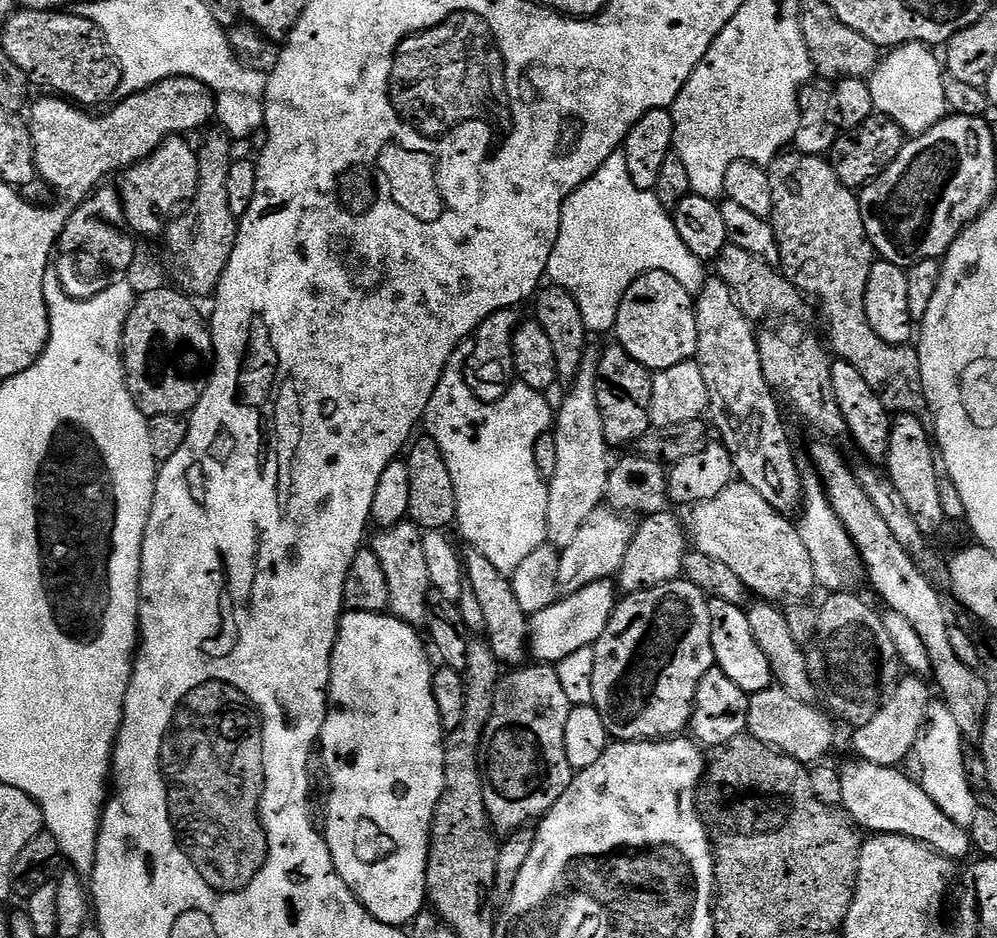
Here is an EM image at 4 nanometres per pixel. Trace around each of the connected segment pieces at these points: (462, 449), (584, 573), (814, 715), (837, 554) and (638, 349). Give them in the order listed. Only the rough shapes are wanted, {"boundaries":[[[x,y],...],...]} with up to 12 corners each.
{"boundaries":[[[445,368],[422,421],[456,524],[511,574],[548,540],[549,397]],[[601,506],[560,552],[560,591],[615,577],[634,531]],[[773,686],[749,697],[747,733],[810,766],[834,722]],[[819,476],[802,480],[800,537],[821,589],[844,590],[856,547]],[[662,270],[626,290],[614,336],[653,373],[698,350],[693,293]]]}

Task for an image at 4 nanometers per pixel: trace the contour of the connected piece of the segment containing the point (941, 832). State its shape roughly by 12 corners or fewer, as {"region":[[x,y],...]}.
{"region":[[843,766],[841,805],[861,829],[909,836],[963,862],[969,829],[899,767]]}

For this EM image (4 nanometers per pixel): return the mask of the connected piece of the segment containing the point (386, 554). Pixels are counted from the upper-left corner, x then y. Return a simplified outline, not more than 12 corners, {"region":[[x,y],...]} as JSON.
{"region":[[411,522],[370,540],[388,582],[391,615],[430,615],[424,532]]}

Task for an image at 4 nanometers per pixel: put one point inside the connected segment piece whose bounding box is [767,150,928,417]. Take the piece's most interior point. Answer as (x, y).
(825, 252)

